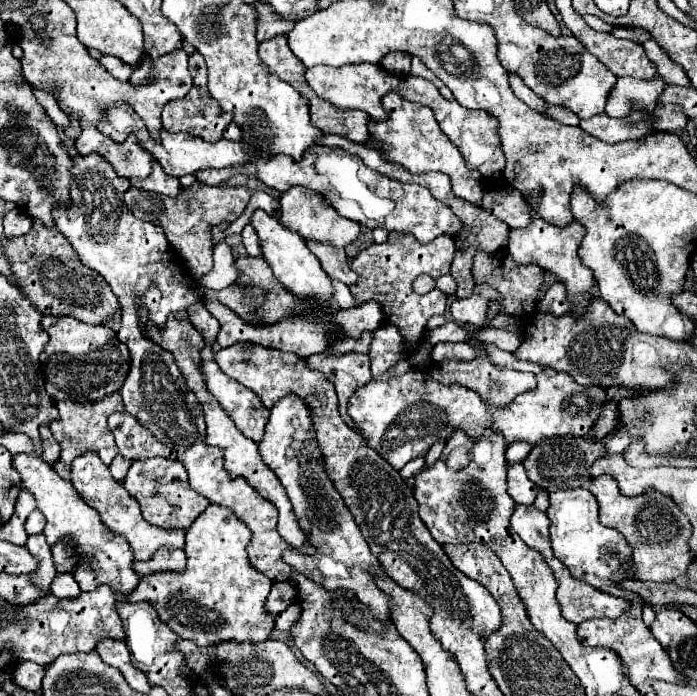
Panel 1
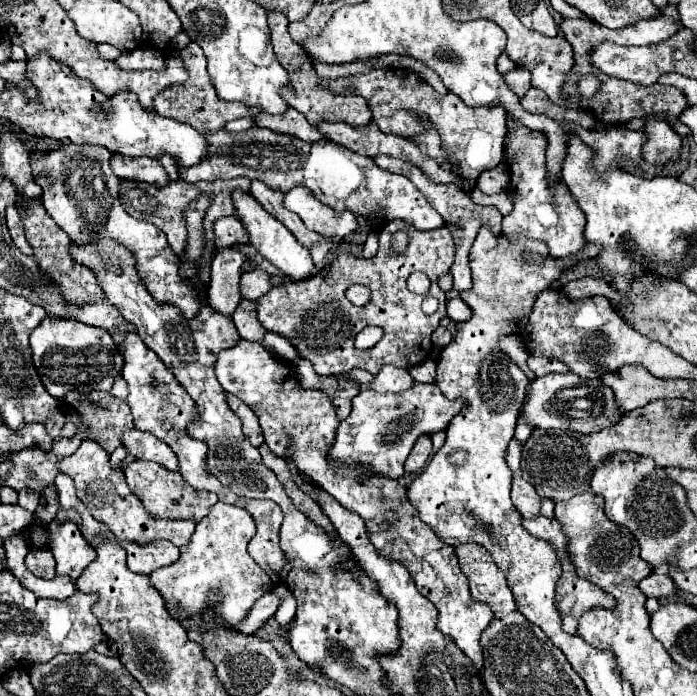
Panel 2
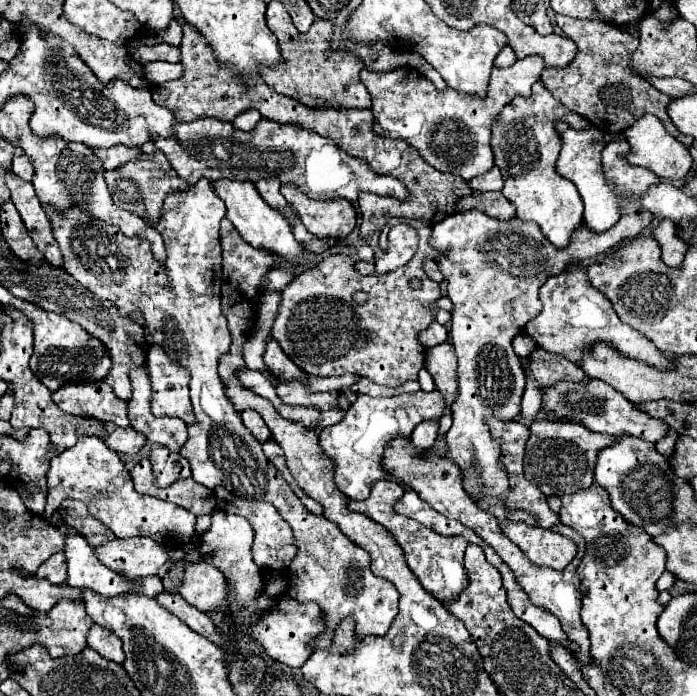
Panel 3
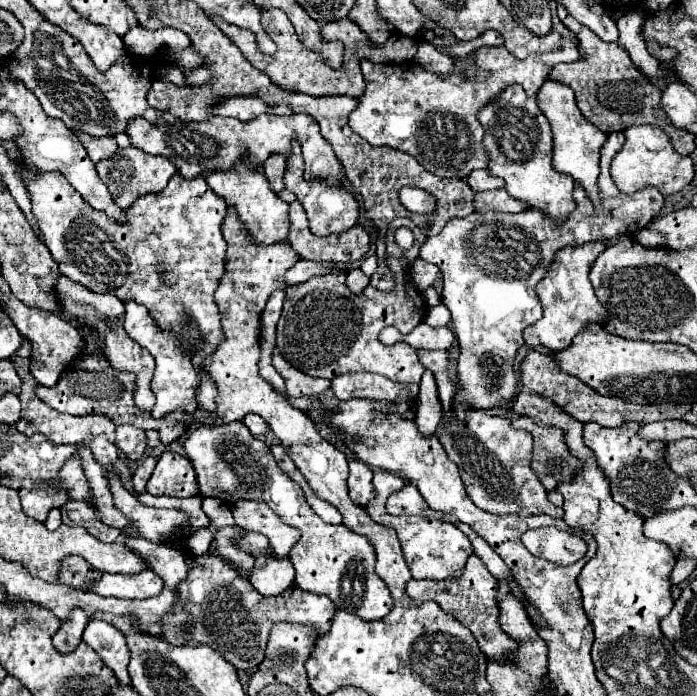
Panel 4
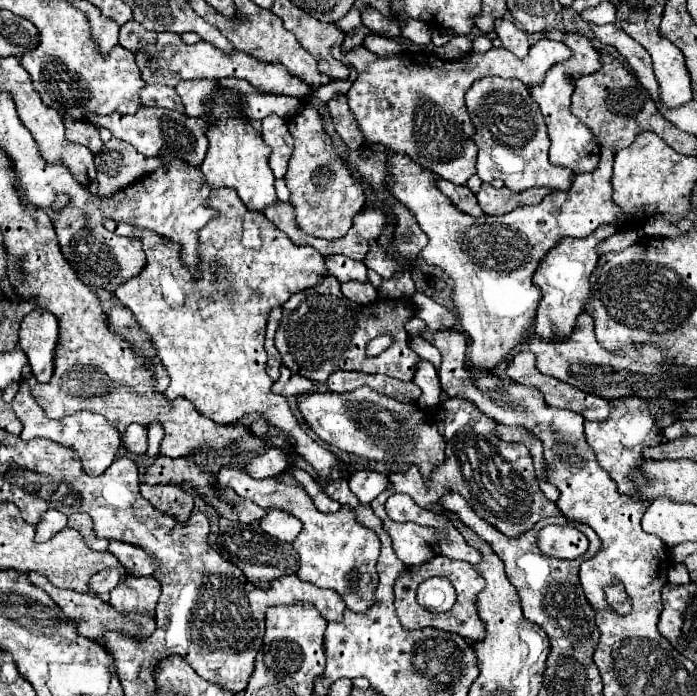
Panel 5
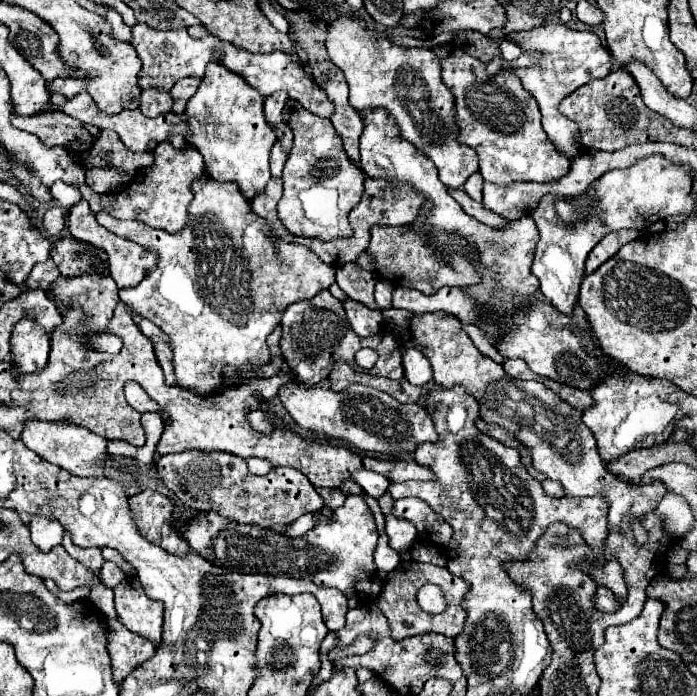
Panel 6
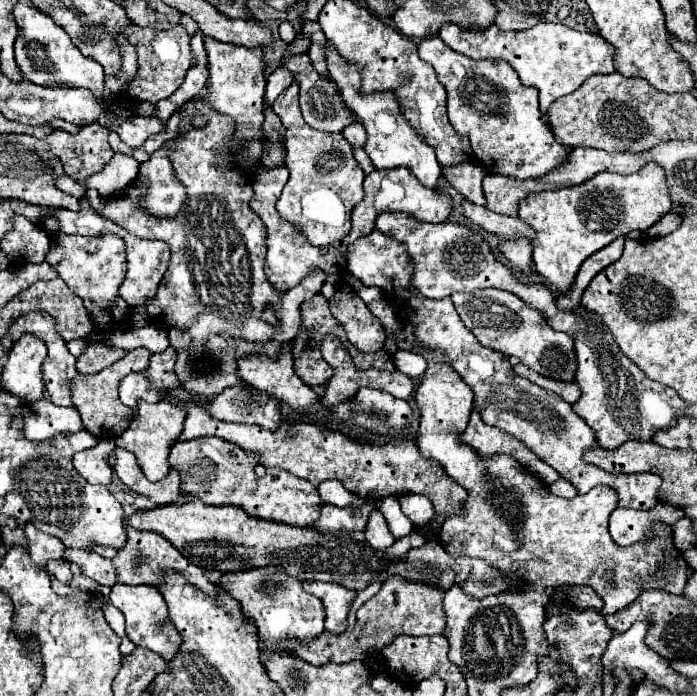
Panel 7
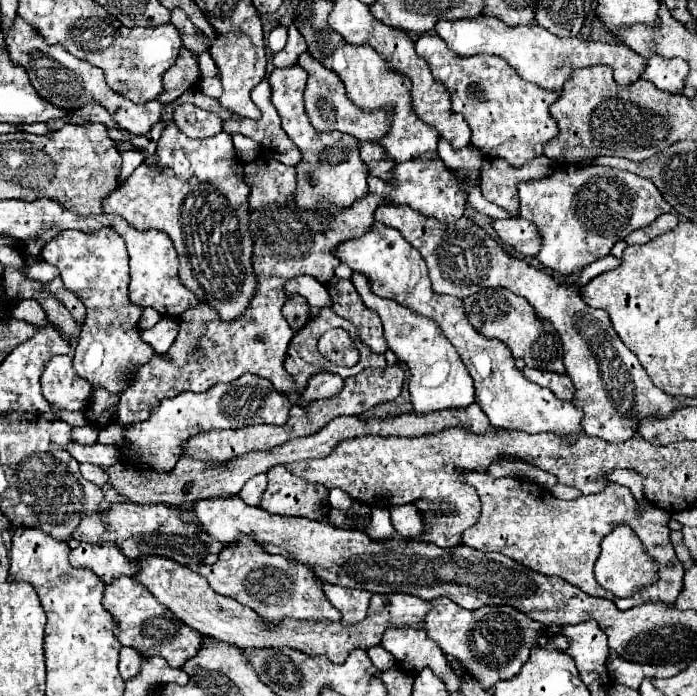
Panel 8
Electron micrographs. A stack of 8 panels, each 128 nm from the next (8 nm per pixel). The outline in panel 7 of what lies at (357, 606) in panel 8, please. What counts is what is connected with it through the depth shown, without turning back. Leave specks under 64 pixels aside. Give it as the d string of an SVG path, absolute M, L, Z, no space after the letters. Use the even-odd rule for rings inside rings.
M304 582L302 588L322 600L326 610L326 630L342 634L346 630L346 616L356 592L334 582Z

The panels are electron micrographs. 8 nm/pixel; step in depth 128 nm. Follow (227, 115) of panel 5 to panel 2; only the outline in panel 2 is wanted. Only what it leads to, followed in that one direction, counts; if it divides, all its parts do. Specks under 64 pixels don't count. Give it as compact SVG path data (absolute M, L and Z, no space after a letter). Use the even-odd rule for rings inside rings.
M242 190L234 192L234 208L238 212L238 218L242 220L244 228L248 230L250 236L250 244L268 260L272 262L284 276L288 276L294 282L300 280L308 280L310 276L314 276L314 262L310 256L310 250L304 248L296 236L282 224L278 222L272 214L268 214L254 198L252 194L242 194Z

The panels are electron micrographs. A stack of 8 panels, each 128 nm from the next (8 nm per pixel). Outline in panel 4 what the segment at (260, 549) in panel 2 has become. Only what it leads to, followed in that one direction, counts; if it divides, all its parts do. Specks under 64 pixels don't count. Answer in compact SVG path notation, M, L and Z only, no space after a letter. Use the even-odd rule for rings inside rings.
M236 500L230 510L240 528L258 532L268 538L274 558L288 558L294 542L300 540L300 532L284 524L264 502Z

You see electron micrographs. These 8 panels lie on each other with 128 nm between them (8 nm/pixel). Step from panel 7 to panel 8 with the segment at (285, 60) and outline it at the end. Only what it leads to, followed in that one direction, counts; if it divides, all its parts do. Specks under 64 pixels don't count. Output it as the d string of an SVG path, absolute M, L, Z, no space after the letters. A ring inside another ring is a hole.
M308 52L300 54L298 58L298 64L308 72L308 84L306 84L306 90L304 90L304 106L306 106L306 114L312 122L312 126L318 130L318 132L330 132L330 130L338 130L338 132L346 132L358 140L380 140L386 130L390 128L390 118L386 116L386 112L364 112L360 108L356 108L346 92L344 92L344 84L342 80L338 80L338 76L324 68L318 60L314 60Z

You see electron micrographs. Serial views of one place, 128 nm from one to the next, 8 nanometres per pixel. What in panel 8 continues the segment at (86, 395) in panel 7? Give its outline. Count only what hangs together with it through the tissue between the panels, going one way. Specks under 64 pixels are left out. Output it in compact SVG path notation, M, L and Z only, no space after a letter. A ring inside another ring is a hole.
M92 388L90 400L86 406L86 418L96 428L106 428L116 422L114 412L118 410L118 394L106 392L106 388Z

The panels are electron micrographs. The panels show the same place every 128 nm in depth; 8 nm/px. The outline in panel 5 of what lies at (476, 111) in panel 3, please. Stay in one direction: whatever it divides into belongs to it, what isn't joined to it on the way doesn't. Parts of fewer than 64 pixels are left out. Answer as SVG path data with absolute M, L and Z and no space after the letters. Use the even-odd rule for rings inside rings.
M540 38L536 44L530 46L530 52L526 58L516 58L512 52L508 52L506 48L490 48L488 52L480 54L480 52L472 52L468 54L464 60L442 60L430 52L406 52L406 54L398 54L398 56L386 56L380 58L376 54L372 54L370 50L366 50L364 46L358 46L350 52L344 52L340 46L336 46L332 50L334 58L338 58L344 64L352 64L358 70L358 80L352 84L352 88L348 90L348 106L358 122L358 128L364 136L364 142L368 144L380 144L392 152L398 154L406 154L408 158L412 158L416 164L420 164L422 168L432 170L438 178L450 180L454 184L466 184L466 180L476 174L476 156L478 156L478 148L472 140L476 128L466 112L466 102L464 96L470 90L470 86L474 84L474 80L480 80L484 76L500 76L500 78L518 78L522 80L528 88L542 84L546 72L552 68L552 64L558 64L562 60L568 60L574 52L558 42L558 40L548 40L548 38Z

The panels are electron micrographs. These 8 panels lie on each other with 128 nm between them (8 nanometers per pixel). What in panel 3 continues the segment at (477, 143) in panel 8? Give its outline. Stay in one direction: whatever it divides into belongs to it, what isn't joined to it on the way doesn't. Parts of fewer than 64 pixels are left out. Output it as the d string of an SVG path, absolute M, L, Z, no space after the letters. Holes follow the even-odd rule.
M542 82L532 86L530 98L516 96L510 104L504 106L502 116L496 118L492 126L492 150L496 166L500 168L504 180L502 194L516 208L516 218L524 222L534 222L540 226L542 234L556 246L566 248L572 234L582 224L582 198L574 184L558 176L554 164L560 154L562 142L554 122L566 122L574 128L590 128L582 116L564 108Z

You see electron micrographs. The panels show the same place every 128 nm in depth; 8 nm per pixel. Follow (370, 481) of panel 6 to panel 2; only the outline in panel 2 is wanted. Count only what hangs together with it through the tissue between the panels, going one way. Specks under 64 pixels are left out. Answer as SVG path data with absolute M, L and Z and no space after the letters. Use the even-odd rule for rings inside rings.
M414 382L406 392L374 392L372 388L360 390L352 400L352 412L340 422L336 442L330 450L330 462L368 464L374 472L388 478L400 478L404 474L404 462L414 448L416 440L424 434L446 430L450 416L456 416L466 402L462 398L448 400L440 388L432 384Z

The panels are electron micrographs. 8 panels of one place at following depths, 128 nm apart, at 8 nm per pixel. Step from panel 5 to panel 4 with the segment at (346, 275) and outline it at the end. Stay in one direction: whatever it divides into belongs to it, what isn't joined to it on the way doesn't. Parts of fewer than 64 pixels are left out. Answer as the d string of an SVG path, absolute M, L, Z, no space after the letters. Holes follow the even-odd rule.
M298 260L298 264L294 264L292 270L286 272L284 280L288 282L288 286L292 284L300 284L306 282L308 278L316 276L316 274L328 274L334 270L334 264L318 264L318 262L308 262L308 260Z

